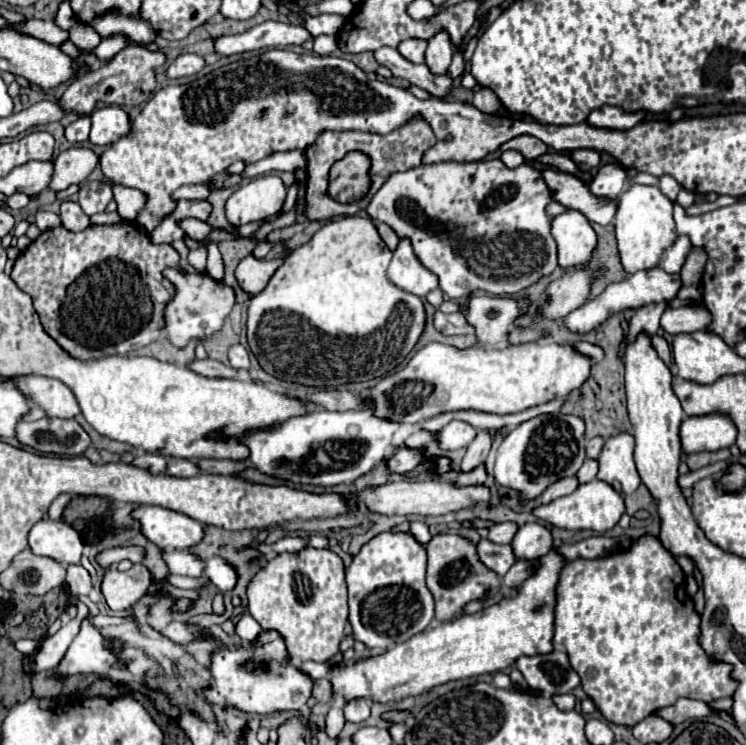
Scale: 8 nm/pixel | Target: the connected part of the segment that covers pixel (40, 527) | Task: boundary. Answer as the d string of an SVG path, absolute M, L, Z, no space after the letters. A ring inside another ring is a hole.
M43 519L33 525L29 531L29 549L35 555L51 557L59 563L79 563L83 543L79 541L79 533L71 529L71 525L63 525L63 521Z

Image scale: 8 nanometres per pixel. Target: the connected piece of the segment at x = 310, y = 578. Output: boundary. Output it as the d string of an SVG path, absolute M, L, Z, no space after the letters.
M303 549L299 553L281 553L267 561L253 577L247 589L249 613L263 631L277 631L285 639L285 649L293 661L325 663L339 653L339 643L345 637L347 625L347 583L343 561L329 549Z

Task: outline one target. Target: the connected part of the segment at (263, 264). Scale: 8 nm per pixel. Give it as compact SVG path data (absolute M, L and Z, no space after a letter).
M249 254L249 257L245 257L237 265L237 271L235 271L239 287L249 295L261 293L281 263L283 263L283 259L261 259L259 261Z

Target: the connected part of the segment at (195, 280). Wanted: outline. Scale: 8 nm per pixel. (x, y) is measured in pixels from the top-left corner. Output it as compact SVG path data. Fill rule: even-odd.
M177 267L163 269L163 277L175 285L175 295L165 307L165 313L163 313L165 327L161 331L161 337L165 337L173 347L185 349L189 345L189 341L195 339L195 341L203 343L213 333L221 331L227 315L233 309L233 301L235 301L231 287L227 287L221 281L211 279L205 273L183 273Z

